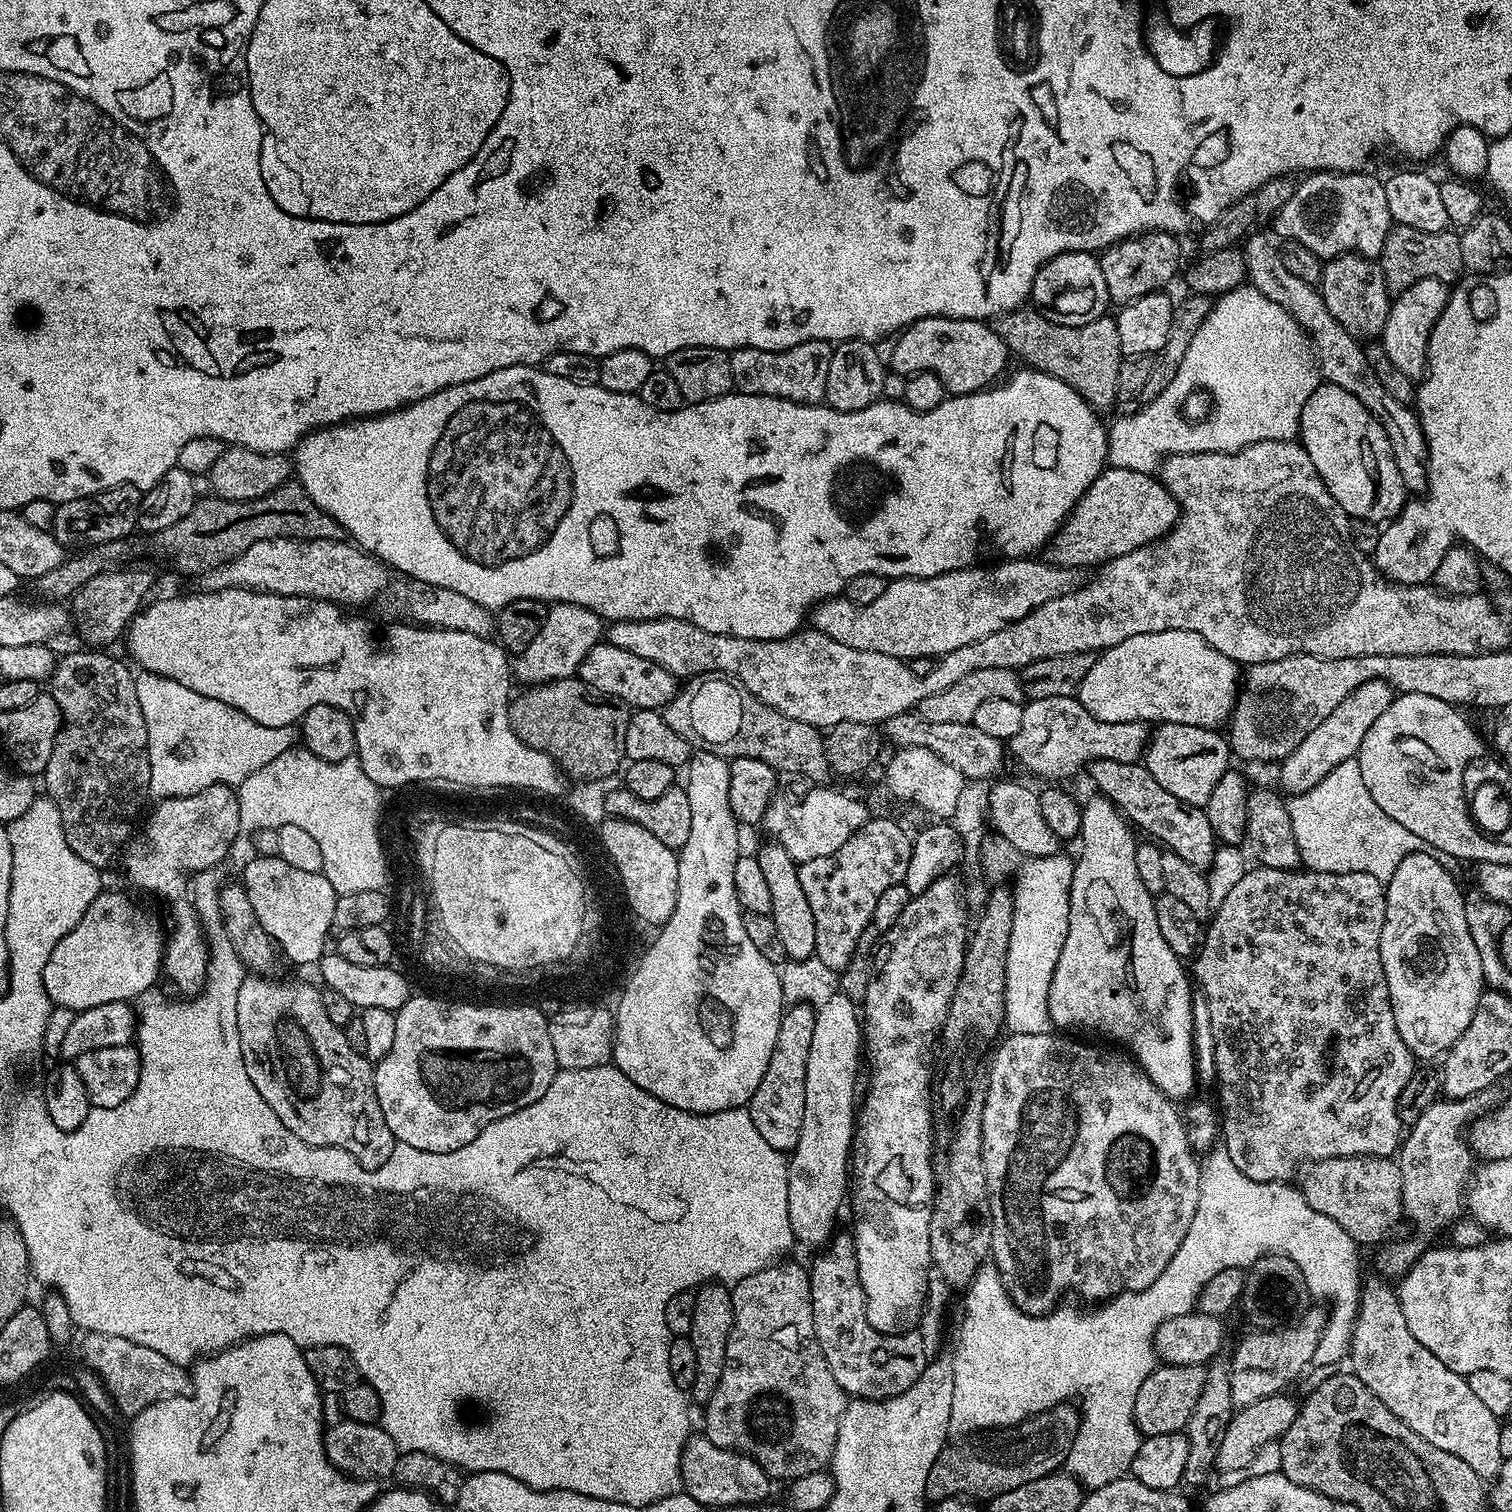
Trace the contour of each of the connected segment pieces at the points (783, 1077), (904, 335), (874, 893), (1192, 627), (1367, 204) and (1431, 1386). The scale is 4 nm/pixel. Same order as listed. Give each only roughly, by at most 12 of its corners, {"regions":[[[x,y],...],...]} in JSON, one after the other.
{"regions":[[[784,1009],[778,1042],[746,1105],[788,1154],[802,1138],[816,1009]],[[927,316],[895,337],[900,378],[945,393],[999,381],[1009,350],[991,323]],[[869,818],[803,861],[815,957],[841,973],[874,906],[904,883],[913,837]],[[1296,440],[1172,454],[1176,523],[936,660],[618,620],[819,730],[1190,630],[1242,666],[1509,647],[1393,584]],[[1313,172],[1274,217],[1321,261],[1379,257],[1384,180]],[[1365,1279],[1351,1371],[1414,1434],[1481,1481],[1501,1421]]]}

